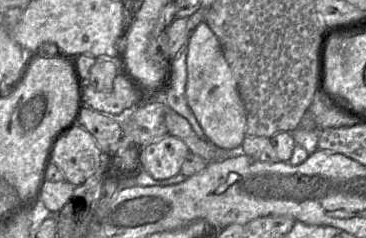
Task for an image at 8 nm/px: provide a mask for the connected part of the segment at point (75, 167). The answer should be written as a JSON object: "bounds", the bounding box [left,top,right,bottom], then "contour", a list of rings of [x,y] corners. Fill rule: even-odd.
{"bounds":[51,125,104,186],"contour":[[[75,125],[59,135],[51,160],[62,170],[66,181],[78,186],[98,171],[104,155],[93,135]]]}

